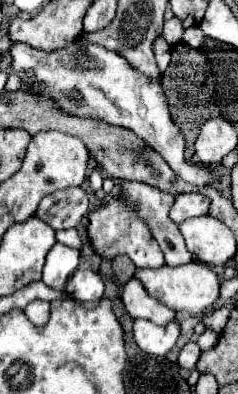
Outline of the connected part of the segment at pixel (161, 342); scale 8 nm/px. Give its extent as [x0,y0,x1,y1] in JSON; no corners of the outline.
[133,319,179,357]

